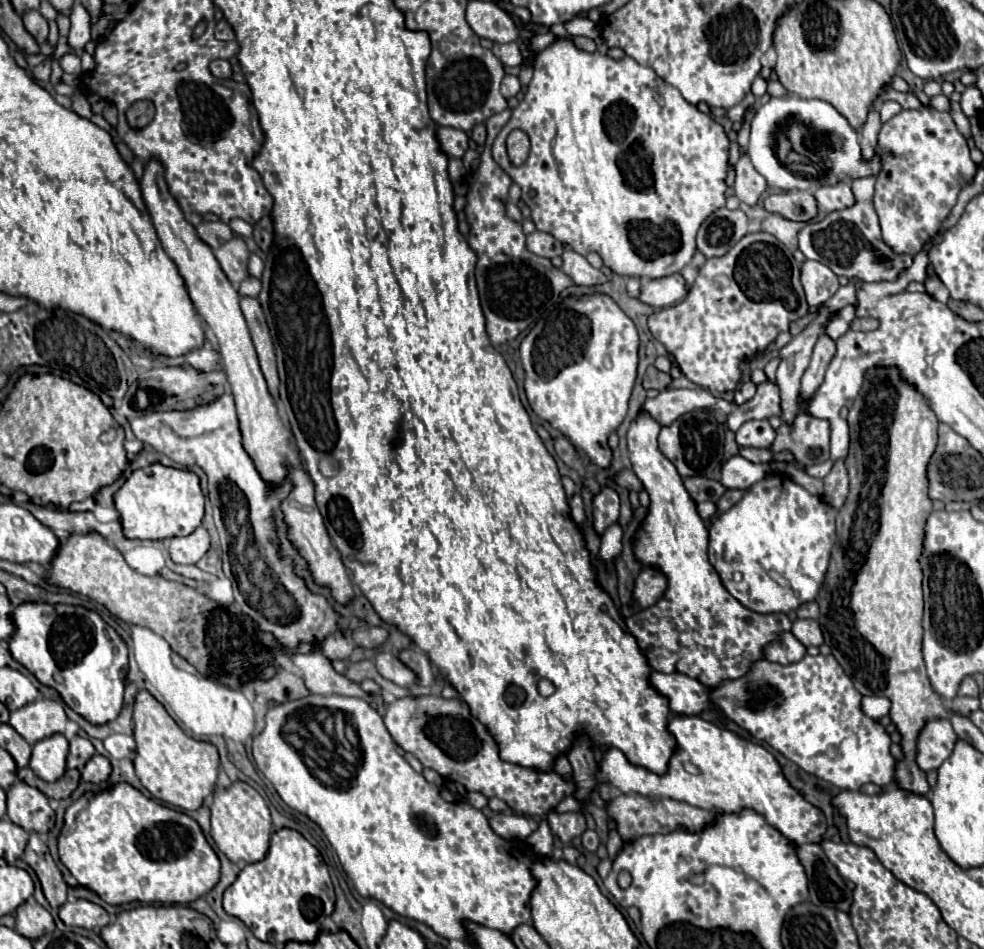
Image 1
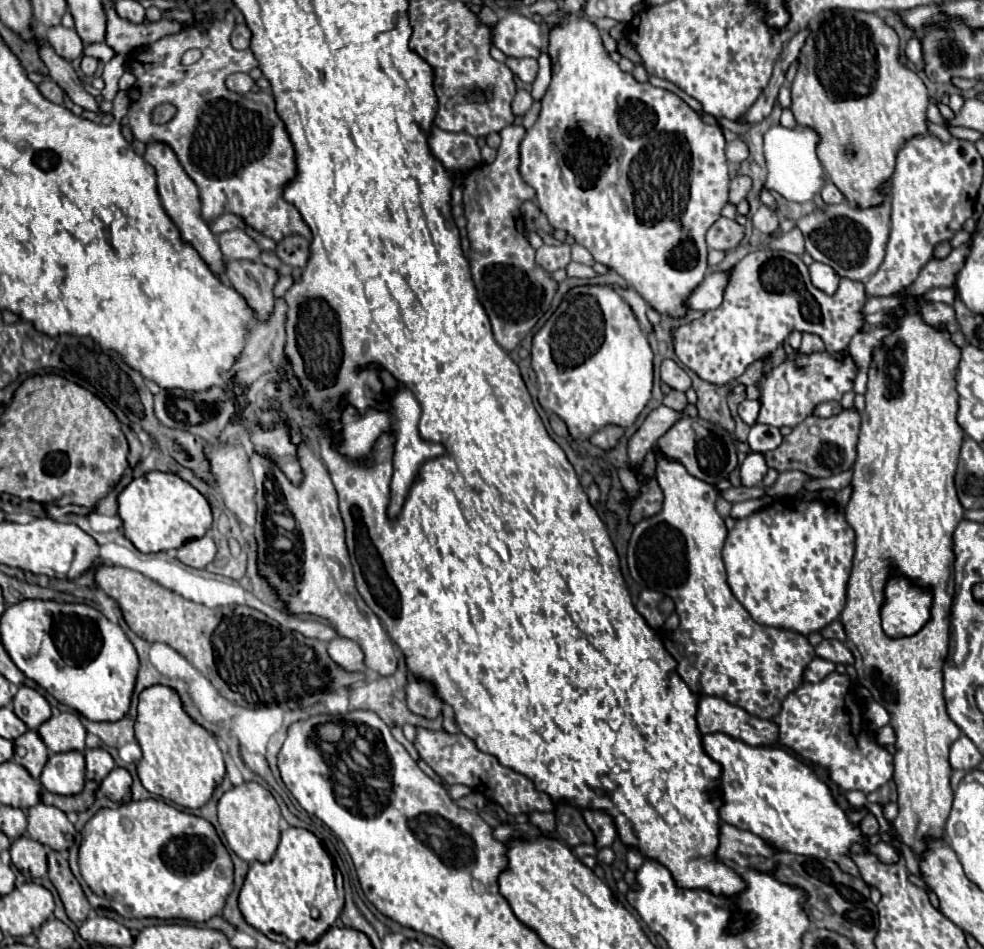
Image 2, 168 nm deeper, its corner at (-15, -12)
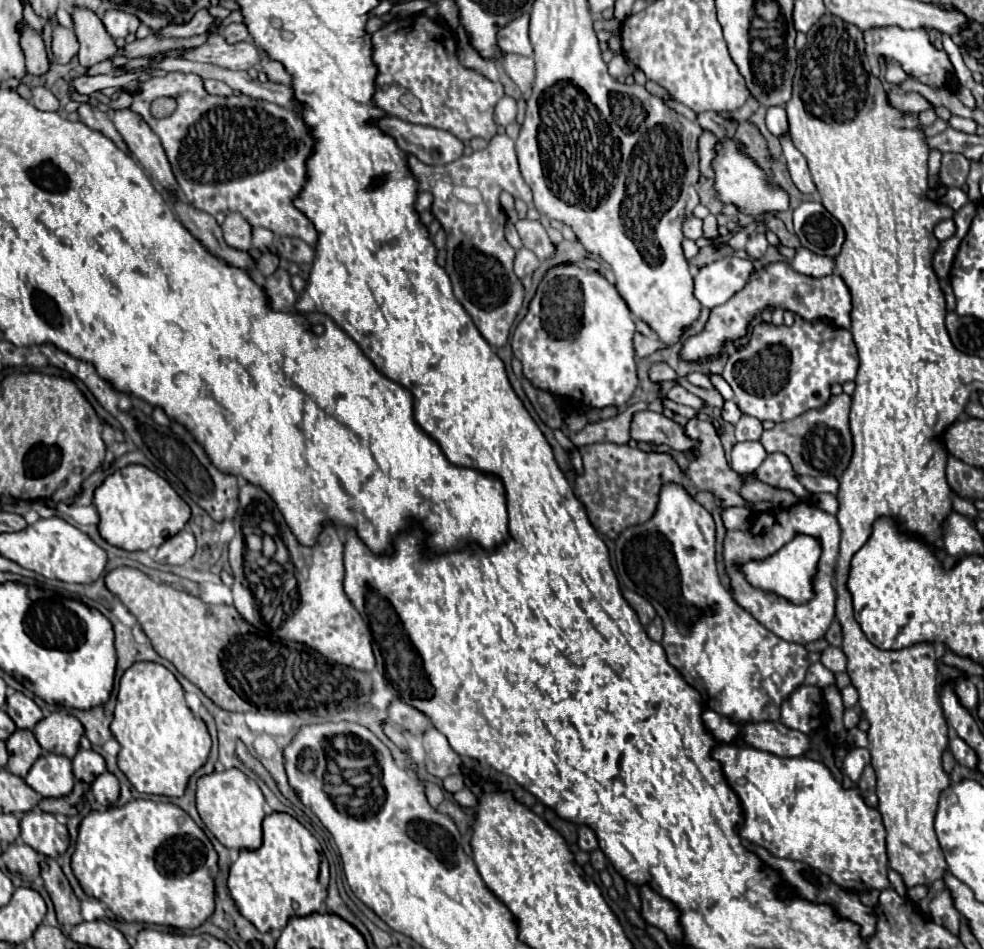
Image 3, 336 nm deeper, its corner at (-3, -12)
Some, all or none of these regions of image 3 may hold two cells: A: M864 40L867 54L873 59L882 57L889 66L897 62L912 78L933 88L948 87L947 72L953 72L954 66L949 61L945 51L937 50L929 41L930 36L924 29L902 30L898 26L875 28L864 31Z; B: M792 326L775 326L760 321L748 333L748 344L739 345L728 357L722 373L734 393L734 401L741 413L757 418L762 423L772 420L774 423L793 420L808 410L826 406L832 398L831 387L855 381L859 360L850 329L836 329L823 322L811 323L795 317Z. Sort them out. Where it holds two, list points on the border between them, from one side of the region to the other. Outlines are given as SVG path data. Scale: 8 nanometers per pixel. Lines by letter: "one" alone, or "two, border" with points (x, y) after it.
A: one
B: one

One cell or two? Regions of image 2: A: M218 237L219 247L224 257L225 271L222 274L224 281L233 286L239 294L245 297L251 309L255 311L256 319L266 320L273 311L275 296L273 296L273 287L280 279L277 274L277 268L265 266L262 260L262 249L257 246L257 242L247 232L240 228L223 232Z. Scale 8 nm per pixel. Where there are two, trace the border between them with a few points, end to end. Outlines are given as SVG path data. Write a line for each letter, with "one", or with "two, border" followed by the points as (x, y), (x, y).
A: two, border (224, 259), (243, 259), (261, 260)

